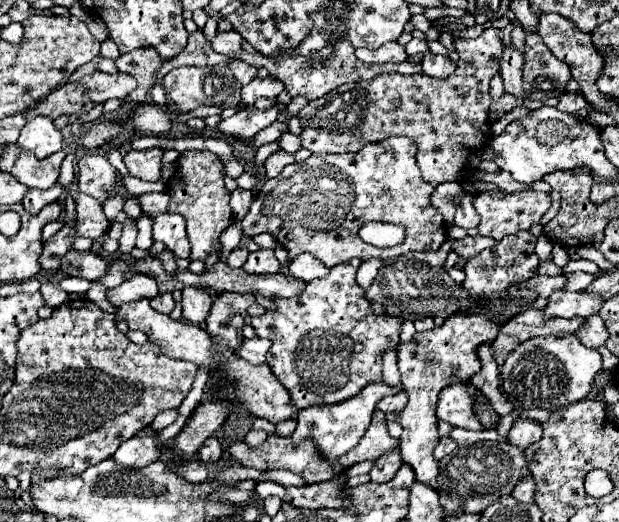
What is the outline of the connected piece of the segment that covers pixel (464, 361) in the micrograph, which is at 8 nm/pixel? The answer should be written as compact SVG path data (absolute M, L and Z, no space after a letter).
M461 314L445 320L441 328L415 332L409 342L401 342L397 346L399 356L399 372L401 384L409 394L407 406L397 414L397 422L403 426L401 434L401 458L411 464L417 480L429 486L437 484L439 462L433 456L433 450L439 442L435 404L439 400L439 392L451 382L467 382L481 368L481 360L477 356L479 344L491 344L499 332L499 324L493 324L485 314Z

